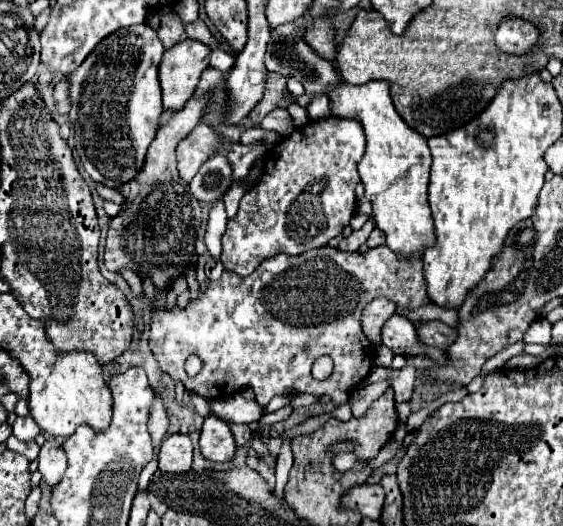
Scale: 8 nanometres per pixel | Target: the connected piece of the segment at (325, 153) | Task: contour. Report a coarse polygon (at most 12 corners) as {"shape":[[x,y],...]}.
{"shape":[[355,119],[299,127],[227,223],[225,269],[323,247],[355,213]]}

